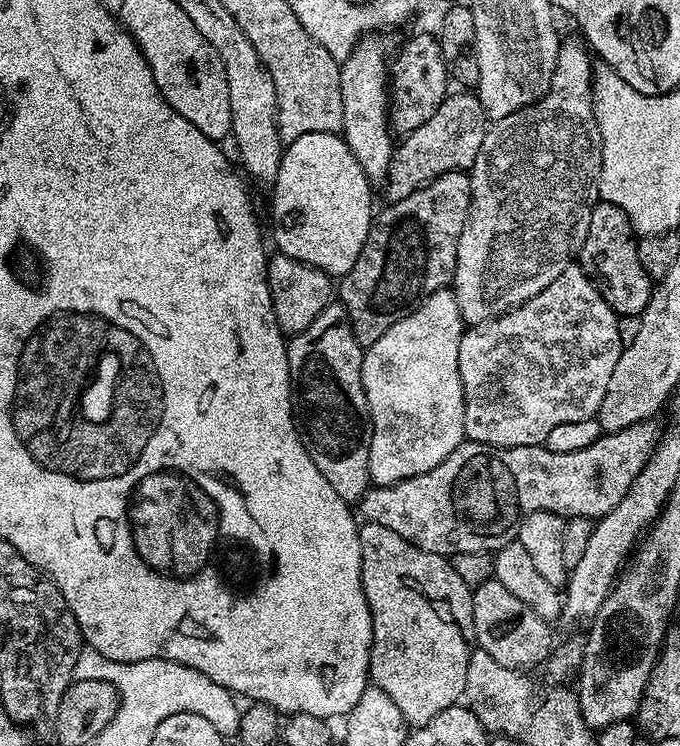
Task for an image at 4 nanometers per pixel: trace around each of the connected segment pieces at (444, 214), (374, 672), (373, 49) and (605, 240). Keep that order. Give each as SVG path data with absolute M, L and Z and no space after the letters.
M467 171L447 172L434 178L414 194L389 203L389 208L373 219L372 228L362 246L362 254L358 254L358 262L354 262L354 266L338 284L339 303L343 304L348 321L352 323L352 333L361 346L378 342L378 338L382 338L382 334L386 334L386 330L390 330L394 322L408 315L425 296L448 288L453 283L458 242L462 238L462 230L466 226L470 210L471 181L471 175Z
M359 525L360 553L362 554L362 590L372 615L372 653L368 675L371 683L390 696L394 706L402 710L409 726L430 722L442 710L461 703L466 690L466 668L470 666L473 649L460 629L460 624L471 625L472 589L454 570L451 559L430 554L394 534L386 526Z
M376 38L361 39L355 50L340 64L342 135L369 181L384 182L387 181L394 153L394 132L390 127L390 56L384 53L378 41L372 39Z
M597 202L593 206L590 230L586 230L586 242L580 251L578 264L602 285L604 296L617 317L639 316L646 310L652 297L654 280L639 262L637 241L628 215L622 209L603 202Z

